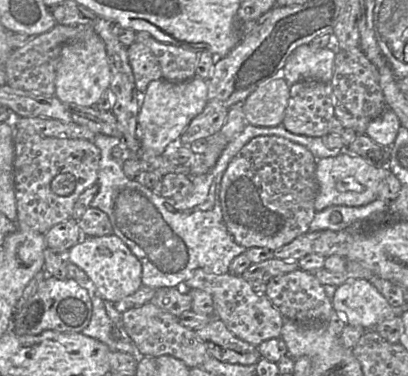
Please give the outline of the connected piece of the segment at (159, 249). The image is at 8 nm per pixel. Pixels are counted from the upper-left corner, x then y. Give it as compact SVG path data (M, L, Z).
M247 124L243 132L233 139L223 150L215 166L206 174L192 176L193 191L183 199L164 198L157 195L140 182L128 178L123 172L125 159L130 158L130 151L123 155L122 159L112 156L112 149L119 144L125 144L122 138L97 134L93 143L100 150L99 170L96 184L98 191L91 201L90 206L98 208L109 217L113 233L118 236L138 258L142 265L142 285L160 289L167 287L182 287L183 283L193 276L196 269L204 269L207 272L222 275L229 273L231 262L246 252L246 248L237 244L228 231L224 222L220 193L223 175L238 152L253 138L263 135L275 135L286 138L309 149L315 158L321 159L338 155L343 150L333 150L326 146L325 137L310 137L289 132L284 126L259 127Z

